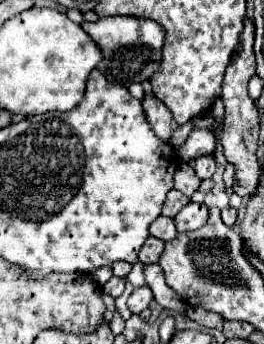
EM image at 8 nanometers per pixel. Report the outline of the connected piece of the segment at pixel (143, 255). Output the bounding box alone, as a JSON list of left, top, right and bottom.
[140,237,166,265]

